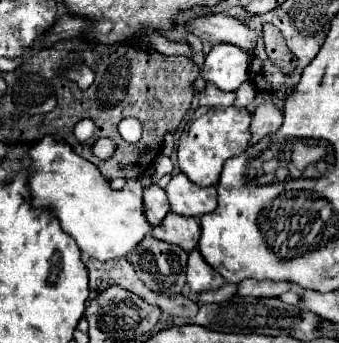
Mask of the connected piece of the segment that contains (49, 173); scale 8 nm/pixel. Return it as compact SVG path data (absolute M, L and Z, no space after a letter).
M45 136L39 144L31 146L31 206L55 212L61 228L75 238L83 252L99 262L125 258L145 238L145 234L151 232L151 224L147 222L143 212L141 192L141 180L129 180L123 190L113 190L91 162L75 156L71 146L67 148L65 142L55 142L53 136Z

